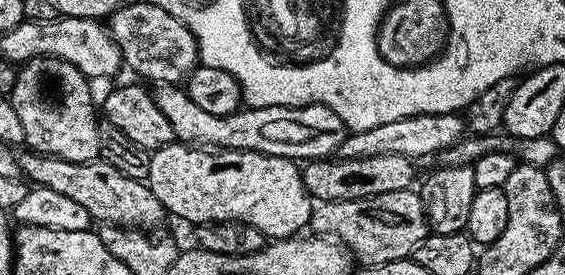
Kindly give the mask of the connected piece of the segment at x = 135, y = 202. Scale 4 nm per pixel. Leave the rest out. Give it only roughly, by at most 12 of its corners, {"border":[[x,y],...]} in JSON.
{"border":[[29,149],[23,176],[84,205],[99,224],[150,233],[156,193],[107,163]]}

